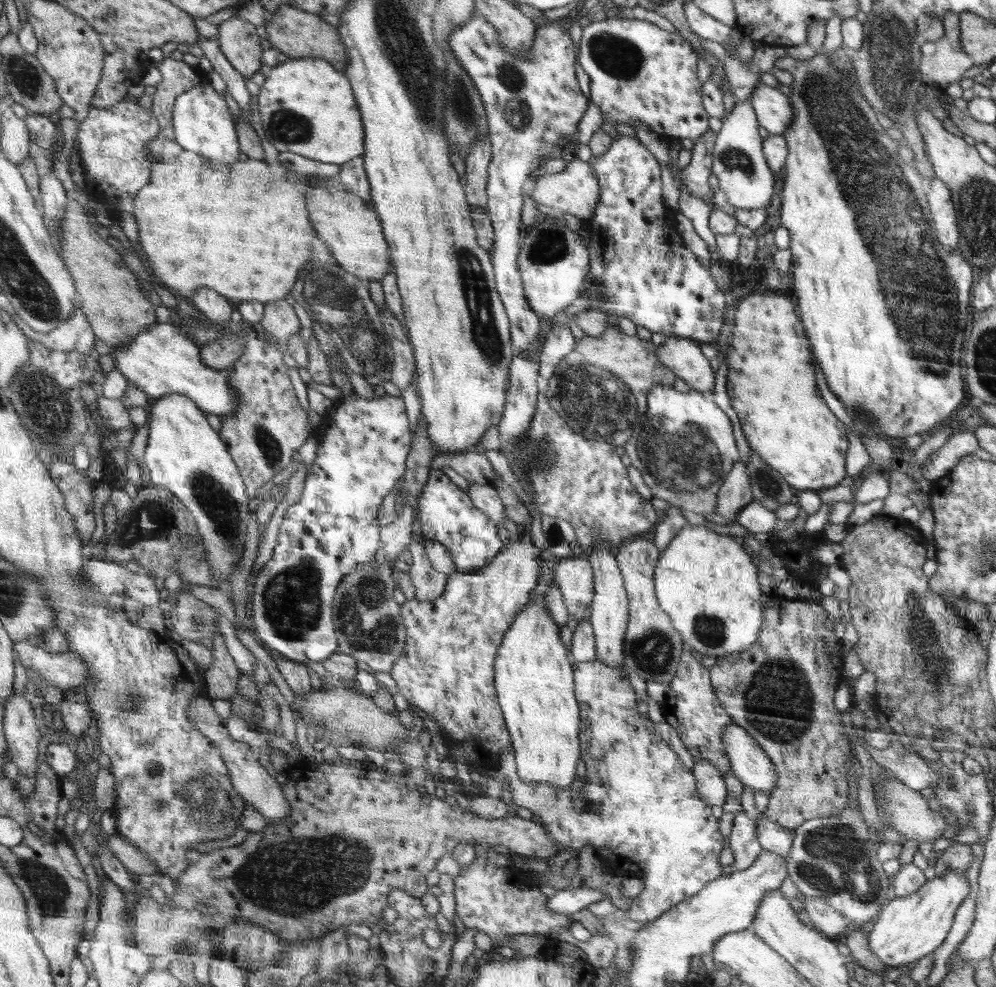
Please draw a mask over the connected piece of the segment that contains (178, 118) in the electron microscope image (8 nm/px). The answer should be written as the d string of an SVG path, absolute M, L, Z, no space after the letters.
M210 82L182 93L175 107L175 135L186 152L196 152L222 162L222 166L232 166L238 162L240 148L236 140L236 122L232 118L226 96L214 90Z

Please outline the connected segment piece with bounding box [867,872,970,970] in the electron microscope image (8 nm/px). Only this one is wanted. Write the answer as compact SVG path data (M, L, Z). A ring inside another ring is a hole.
M946 872L944 876L934 876L908 896L892 896L882 907L874 922L867 928L868 946L878 960L889 967L906 969L907 964L920 960L939 948L950 932L954 915L970 892L966 874Z

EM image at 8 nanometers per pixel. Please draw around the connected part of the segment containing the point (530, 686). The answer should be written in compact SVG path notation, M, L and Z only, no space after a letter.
M528 604L528 612L516 620L516 628L508 632L504 648L499 648L495 661L495 689L500 708L504 708L504 720L512 739L516 772L526 784L546 782L558 790L566 790L576 778L576 766L580 762L580 709L575 698L573 662L571 652L560 640L559 628L546 613L543 604Z

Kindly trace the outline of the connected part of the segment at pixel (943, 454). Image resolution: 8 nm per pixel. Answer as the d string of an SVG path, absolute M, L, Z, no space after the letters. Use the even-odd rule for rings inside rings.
M973 430L954 432L936 452L925 460L923 469L930 480L946 476L963 456L974 454L980 449L978 439L974 437Z

